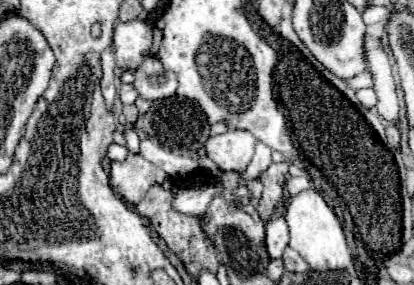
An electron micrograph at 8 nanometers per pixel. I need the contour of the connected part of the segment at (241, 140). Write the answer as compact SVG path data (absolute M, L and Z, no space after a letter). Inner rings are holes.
M228 130L226 134L208 138L206 154L220 170L244 172L254 156L254 144L256 138L246 130Z

